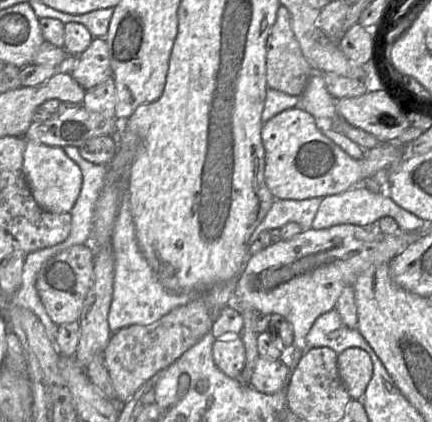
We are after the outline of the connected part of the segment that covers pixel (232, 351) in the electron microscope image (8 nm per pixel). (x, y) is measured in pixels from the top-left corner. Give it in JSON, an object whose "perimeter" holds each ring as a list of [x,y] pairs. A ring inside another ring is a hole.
{"perimeter":[[[241,336],[216,338],[213,344],[216,366],[227,376],[238,379],[246,362],[246,349]]]}

